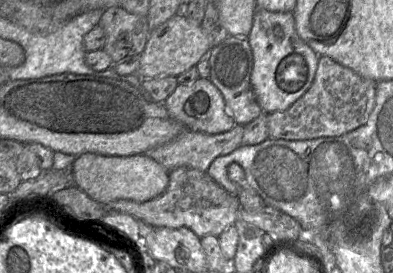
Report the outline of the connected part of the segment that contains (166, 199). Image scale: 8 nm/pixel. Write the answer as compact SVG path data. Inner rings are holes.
M183 166L169 171L169 183L166 190L154 199L145 202L115 200L102 204L107 211L116 211L131 215L153 228L181 228L192 230L199 238L219 236L228 227L235 224L239 217L238 197L227 192L206 171Z

